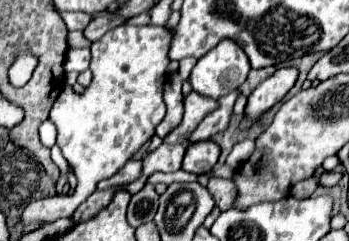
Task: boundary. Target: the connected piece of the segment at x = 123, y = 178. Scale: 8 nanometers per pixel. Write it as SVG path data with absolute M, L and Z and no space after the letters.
M130 160L118 174L114 174L108 180L102 180L98 184L98 190L106 190L106 188L116 188L116 186L124 186L130 184L132 180L140 178L140 168L142 168L142 160Z

